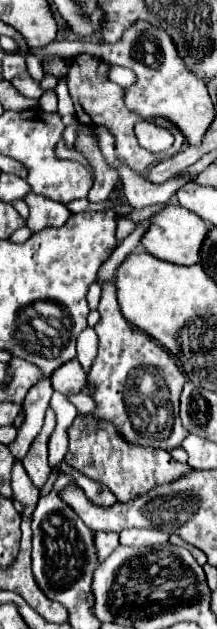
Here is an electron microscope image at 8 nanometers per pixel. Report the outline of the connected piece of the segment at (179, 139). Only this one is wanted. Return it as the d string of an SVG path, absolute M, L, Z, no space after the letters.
M77 54L73 60L71 60L71 66L69 66L69 72L67 72L67 88L69 88L69 94L73 98L73 104L75 104L75 112L77 112L77 120L81 124L87 124L87 126L105 126L111 130L111 134L115 136L115 150L117 150L117 158L127 162L137 174L145 172L147 168L155 166L157 162L161 160L167 160L169 156L177 154L183 144L185 144L185 136L181 134L181 130L177 126L173 126L169 120L165 118L155 118L153 122L169 128L175 136L175 144L167 150L167 152L159 152L159 154L153 154L149 150L143 150L139 144L137 144L137 138L135 138L135 132L133 132L133 126L141 120L139 114L131 112L129 108L121 106L121 98L125 98L125 90L121 86L117 86L115 82L109 80L109 68L111 64L97 58L97 56L91 56L91 54Z

